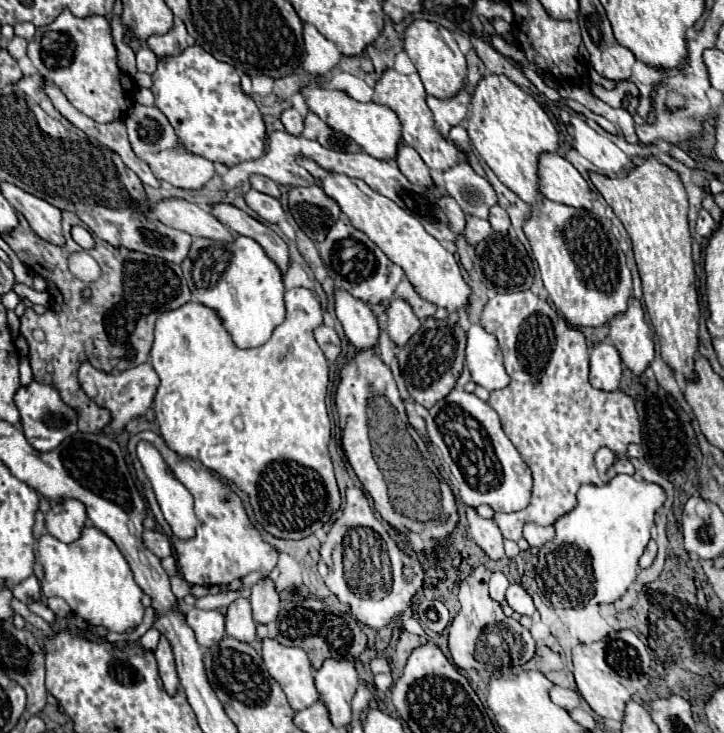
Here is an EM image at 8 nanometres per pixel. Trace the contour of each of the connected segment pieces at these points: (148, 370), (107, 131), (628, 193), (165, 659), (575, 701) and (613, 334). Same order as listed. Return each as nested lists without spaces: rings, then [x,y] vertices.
[[[84,363],[78,371],[78,379],[80,379],[80,385],[82,385],[82,389],[86,391],[88,397],[92,397],[98,405],[108,407],[112,411],[112,423],[106,427],[106,435],[110,435],[112,431],[120,433],[132,417],[144,415],[148,411],[148,407],[152,405],[152,399],[156,395],[158,383],[160,383],[160,379],[158,379],[158,375],[156,375],[156,371],[150,363],[136,365],[132,369],[126,369],[126,371],[118,373],[118,375],[102,373],[102,371],[94,369],[92,365]]]
[[[44,81],[42,83],[42,89],[44,93],[50,97],[50,101],[54,103],[54,107],[74,125],[78,127],[80,131],[84,131],[90,139],[96,139],[98,143],[106,145],[108,149],[112,149],[114,153],[118,153],[122,157],[122,161],[126,163],[126,167],[130,167],[140,179],[142,183],[148,183],[152,187],[160,187],[158,179],[152,175],[150,167],[140,161],[132,149],[130,149],[130,143],[128,143],[128,137],[126,137],[126,127],[122,121],[114,121],[114,123],[108,123],[108,125],[100,125],[96,121],[92,121],[90,117],[84,117],[80,111],[76,111],[68,99],[64,97],[64,93],[54,85],[54,83],[48,83]]]
[[[644,157],[640,165],[632,167],[624,179],[610,179],[590,171],[592,185],[600,191],[616,217],[626,227],[634,259],[640,271],[644,303],[662,347],[666,365],[686,379],[694,377],[694,357],[698,353],[698,293],[692,263],[692,237],[688,231],[688,199],[678,173],[662,165],[656,157]]]
[[[160,635],[160,643],[158,643],[154,655],[156,655],[156,661],[158,661],[160,677],[164,681],[164,689],[168,693],[176,693],[176,687],[180,683],[178,683],[178,675],[176,675],[176,667],[174,667],[172,647],[170,647],[170,643],[168,643],[168,639],[164,635]]]
[[[554,685],[554,687],[550,689],[550,699],[552,699],[556,705],[564,707],[566,711],[570,711],[570,709],[574,709],[574,707],[580,705],[580,695],[578,695],[576,691],[566,689],[566,687],[558,687],[558,685]]]
[[[634,297],[628,299],[628,309],[610,321],[608,339],[634,375],[640,375],[654,359],[652,329],[644,319],[640,301]]]

